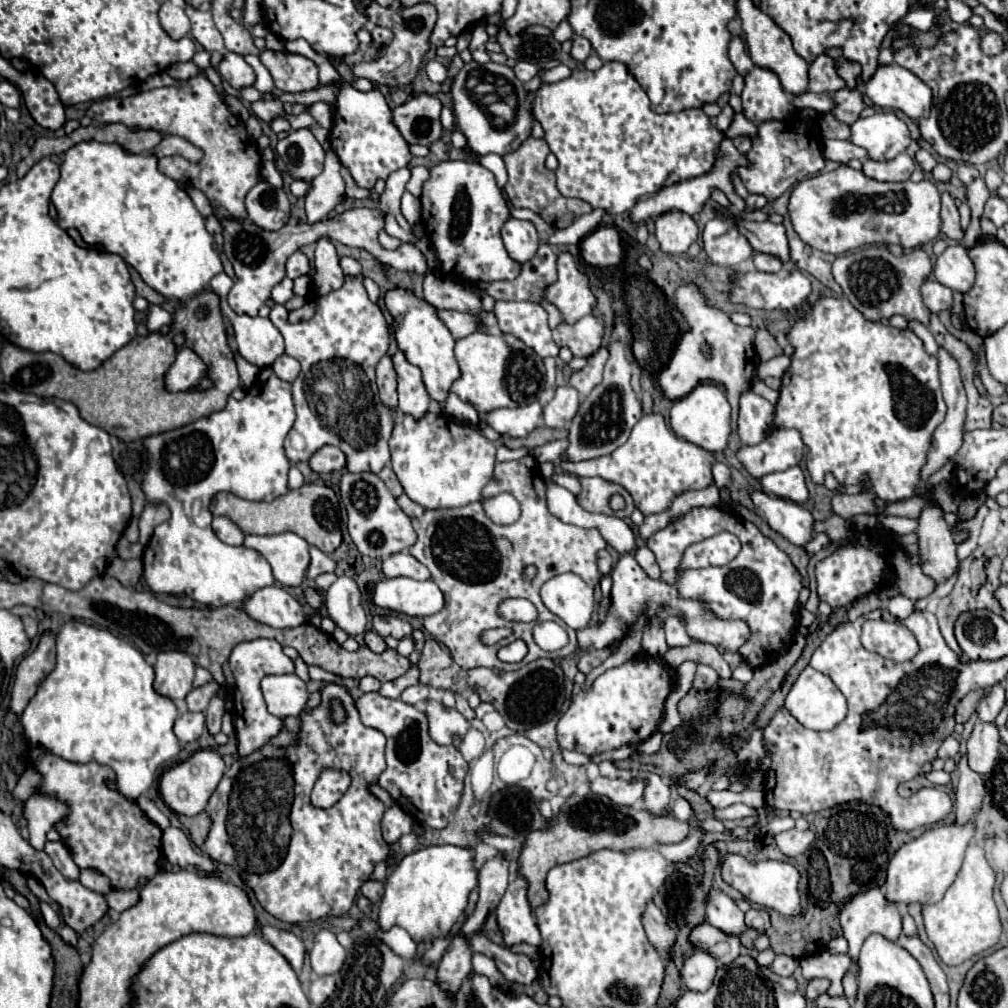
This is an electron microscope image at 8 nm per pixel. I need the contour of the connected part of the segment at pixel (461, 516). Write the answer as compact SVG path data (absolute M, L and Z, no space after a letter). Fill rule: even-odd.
M525 456L521 460L513 460L513 462L501 462L495 466L495 474L491 478L491 482L483 488L483 496L485 498L491 498L491 496L497 496L501 492L511 492L517 502L521 504L521 516L517 522L513 522L511 526L495 526L487 514L483 512L483 506L481 502L471 502L467 506L461 506L461 508L439 508L439 510L425 510L425 514L421 518L415 518L413 520L413 528L417 532L417 542L415 546L409 548L409 554L415 556L421 564L425 564L431 572L431 580L441 588L443 596L445 596L445 606L441 612L433 614L433 616L425 616L423 618L423 628L433 636L437 638L441 644L445 644L451 654L453 654L453 660L469 670L469 668L477 668L477 666L491 666L491 668L499 668L499 670L519 670L523 668L527 662L533 662L533 660L539 660L539 658L565 658L569 654L573 654L579 646L577 646L577 638L575 638L575 630L571 630L559 616L555 616L551 610L545 608L541 596L539 596L539 588L545 580L553 578L553 576L559 576L563 572L573 572L577 576L581 576L591 588L599 582L601 574L597 570L597 552L607 548L607 542L603 540L601 532L597 528L577 528L573 524L565 524L561 522L557 516L553 516L549 510L547 510L547 504L545 504L545 482L537 470L537 462L535 458L531 456ZM527 564L535 564L537 566L537 576L533 582L525 582L523 580L523 568ZM507 596L519 596L519 598L527 598L531 600L537 610L539 610L539 620L553 620L553 622L559 622L559 626L565 628L565 632L569 634L569 644L561 650L555 650L555 652L545 652L541 650L535 640L533 640L533 624L521 624L521 622L505 622L503 618L499 618L497 614L497 604L507 598ZM487 628L511 628L513 634L503 638L503 642L497 642L495 646L483 646L481 640L479 640L479 634ZM513 640L525 640L527 642L527 656L519 662L519 664L507 664L507 662L501 662L497 658L497 652L499 648L511 644Z

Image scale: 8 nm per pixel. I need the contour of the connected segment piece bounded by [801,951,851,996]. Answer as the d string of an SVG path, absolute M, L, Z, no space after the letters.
M827 951L805 956L801 960L801 970L803 970L803 976L807 980L813 980L813 978L829 978L831 980L830 996L841 996L843 994L841 978L849 966L851 966L849 954L831 955Z

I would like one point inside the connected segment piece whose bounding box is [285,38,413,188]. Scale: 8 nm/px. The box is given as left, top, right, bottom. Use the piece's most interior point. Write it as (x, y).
(363, 137)

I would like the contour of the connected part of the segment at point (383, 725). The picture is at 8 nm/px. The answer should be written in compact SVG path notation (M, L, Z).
M367 692L357 700L361 722L381 730L387 738L387 768L379 776L379 786L385 788L399 806L405 806L411 816L429 828L445 828L451 810L463 794L467 762L455 746L435 744L427 732L427 718L413 704L391 700L379 692Z

